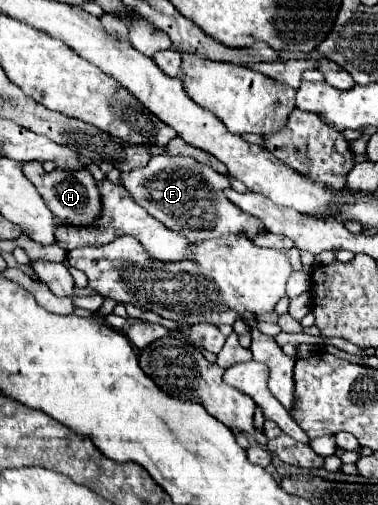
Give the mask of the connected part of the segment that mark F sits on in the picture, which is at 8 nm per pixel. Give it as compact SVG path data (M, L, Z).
M163 154L153 156L147 166L121 174L121 186L125 186L129 196L153 218L157 218L169 230L183 234L189 242L203 242L223 234L245 234L249 240L253 240L265 232L259 218L243 212L223 194L227 188L231 188L229 178L215 172L211 166L199 164L195 158Z

